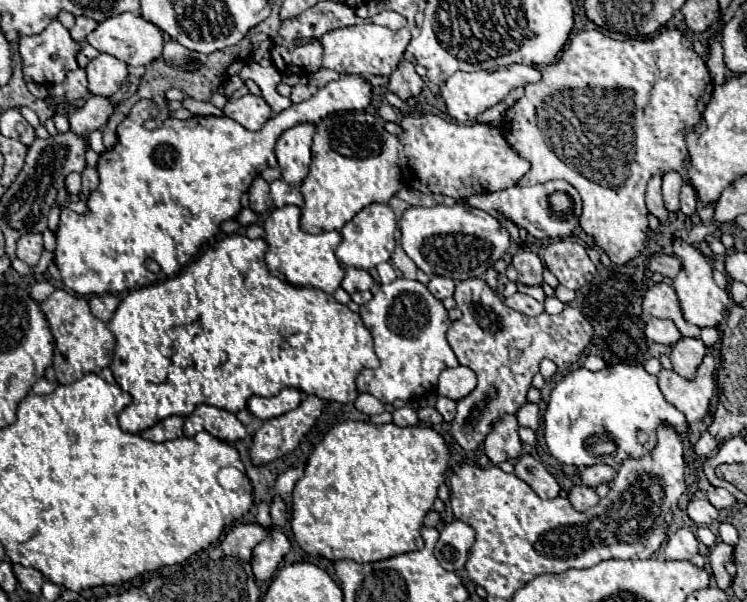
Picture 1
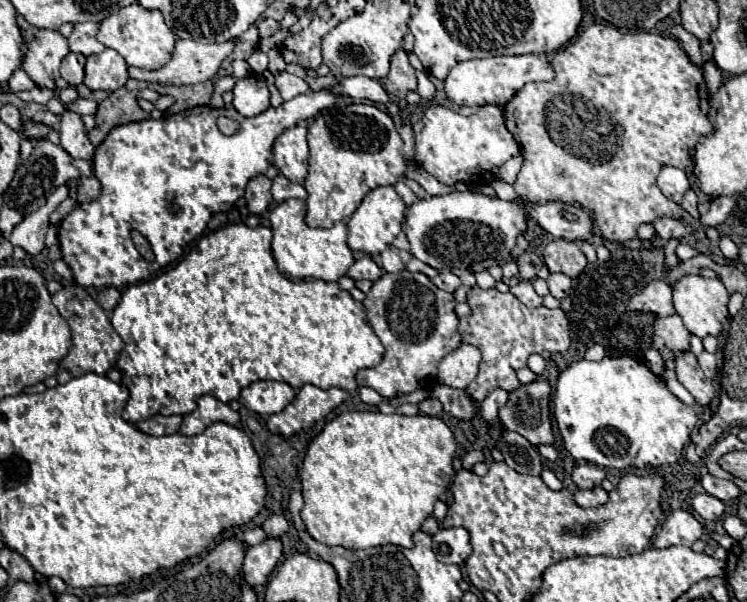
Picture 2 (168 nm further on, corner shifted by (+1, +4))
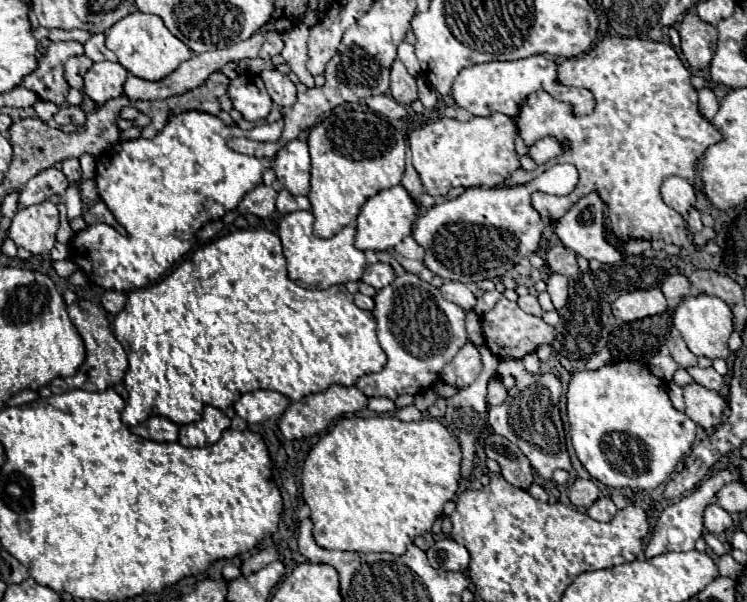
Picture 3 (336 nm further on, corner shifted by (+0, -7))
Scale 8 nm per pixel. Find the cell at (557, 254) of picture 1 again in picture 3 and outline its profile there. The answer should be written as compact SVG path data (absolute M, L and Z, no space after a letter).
M554 246L548 250L548 266L552 272L558 272L564 276L576 276L578 274L576 254L564 246Z

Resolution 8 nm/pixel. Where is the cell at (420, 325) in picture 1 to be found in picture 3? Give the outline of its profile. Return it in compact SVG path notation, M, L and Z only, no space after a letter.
M400 274L390 286L374 296L376 308L372 314L378 320L378 340L388 356L386 366L376 374L366 374L358 380L358 388L368 396L386 396L396 400L400 394L420 394L428 390L440 376L442 368L468 342L464 328L466 312L454 302L442 298L440 290L418 276Z

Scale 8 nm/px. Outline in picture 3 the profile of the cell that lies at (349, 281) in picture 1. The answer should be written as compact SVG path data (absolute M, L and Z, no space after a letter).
M376 262L376 264L370 264L362 276L362 282L374 286L374 288L386 288L388 284L392 284L396 278L394 274L394 268L390 264L382 264L382 262Z

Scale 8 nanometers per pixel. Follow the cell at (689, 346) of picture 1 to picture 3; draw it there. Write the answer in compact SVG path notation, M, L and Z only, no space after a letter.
M700 384L684 386L684 400L686 400L686 416L692 418L704 430L712 430L722 422L722 412L726 402Z

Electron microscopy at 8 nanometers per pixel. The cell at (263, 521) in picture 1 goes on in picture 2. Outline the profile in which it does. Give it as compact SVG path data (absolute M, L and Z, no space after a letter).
M257 525L257 527L253 527L253 529L245 529L245 533L243 533L243 543L249 545L249 547L261 543L263 539L265 539L265 531L263 531L261 525Z

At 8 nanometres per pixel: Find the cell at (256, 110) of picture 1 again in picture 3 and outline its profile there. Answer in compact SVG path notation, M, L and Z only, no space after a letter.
M238 74L230 80L228 96L238 112L250 122L260 122L272 110L272 100L258 74Z

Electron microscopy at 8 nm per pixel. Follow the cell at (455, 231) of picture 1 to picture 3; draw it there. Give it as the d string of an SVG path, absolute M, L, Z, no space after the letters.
M556 164L528 184L514 184L514 186L502 184L502 186L494 186L494 188L466 188L462 196L432 206L416 220L416 228L412 232L414 240L426 250L424 264L434 274L448 278L448 280L464 282L464 284L476 284L484 278L490 278L490 280L494 280L496 276L500 278L504 272L514 268L514 264L518 264L524 256L536 252L538 242L542 238L544 222L542 222L540 214L532 208L530 196L538 190L572 192L576 182L578 182L578 170L572 164Z

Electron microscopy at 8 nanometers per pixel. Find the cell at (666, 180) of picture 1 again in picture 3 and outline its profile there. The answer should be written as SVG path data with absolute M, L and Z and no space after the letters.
M678 176L664 180L662 198L670 208L680 212L682 216L686 216L690 212L690 208L694 208L694 204L696 204L696 192L694 192L692 184L688 184L684 178L678 178Z

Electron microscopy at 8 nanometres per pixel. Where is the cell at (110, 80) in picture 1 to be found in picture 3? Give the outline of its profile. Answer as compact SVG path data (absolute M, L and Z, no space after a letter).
M94 62L84 74L84 94L88 94L100 106L122 94L126 76L128 70L118 62Z

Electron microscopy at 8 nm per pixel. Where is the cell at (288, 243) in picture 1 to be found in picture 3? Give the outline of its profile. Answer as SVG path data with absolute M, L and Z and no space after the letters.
M312 212L286 214L278 224L278 236L282 240L284 256L288 260L290 280L300 282L300 286L308 284L308 288L330 288L334 284L358 282L366 268L366 254L354 246L356 230L346 226L336 236L322 240L312 234L312 224L314 224Z

